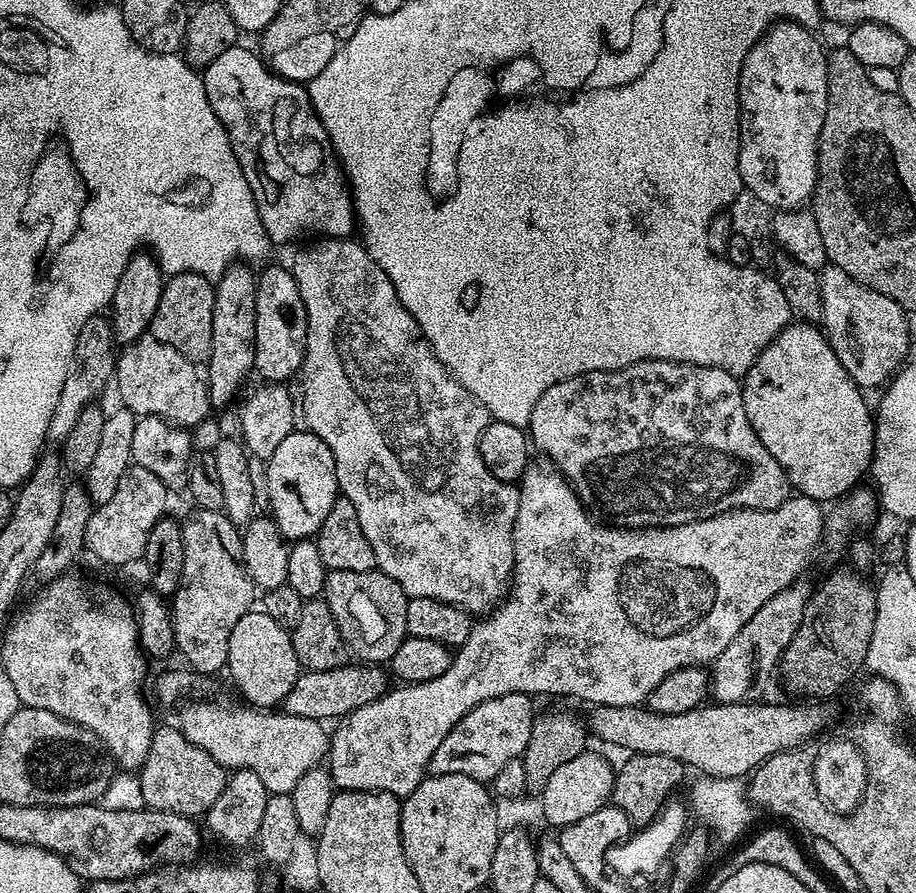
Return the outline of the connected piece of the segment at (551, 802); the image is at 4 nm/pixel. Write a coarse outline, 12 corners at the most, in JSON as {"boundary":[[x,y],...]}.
{"boundary":[[585,750],[550,774],[538,794],[556,830],[605,807],[616,780]]}

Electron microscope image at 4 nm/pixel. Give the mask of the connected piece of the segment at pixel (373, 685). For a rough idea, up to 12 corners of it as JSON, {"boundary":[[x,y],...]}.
{"boundary":[[380,666],[301,671],[282,708],[335,721],[389,691]]}

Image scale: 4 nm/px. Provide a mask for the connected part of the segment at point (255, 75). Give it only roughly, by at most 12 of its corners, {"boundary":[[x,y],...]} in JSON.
{"boundary":[[224,50],[204,89],[269,241],[351,237],[307,87]]}

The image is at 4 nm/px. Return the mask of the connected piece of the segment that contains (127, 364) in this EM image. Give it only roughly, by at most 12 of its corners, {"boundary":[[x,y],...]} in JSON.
{"boundary":[[151,334],[116,356],[119,403],[192,430],[210,416],[197,365]]}

